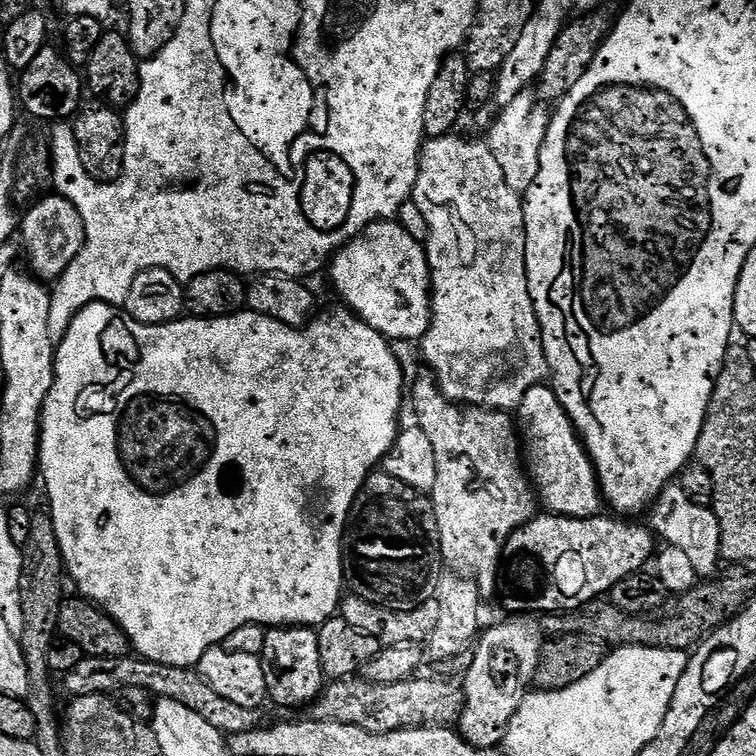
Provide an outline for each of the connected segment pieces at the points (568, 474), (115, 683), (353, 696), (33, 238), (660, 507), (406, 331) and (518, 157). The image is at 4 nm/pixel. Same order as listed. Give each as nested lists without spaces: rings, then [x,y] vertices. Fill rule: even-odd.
[[[536,384],[526,390],[516,409],[516,424],[522,443],[522,463],[539,503],[543,507],[545,504],[548,507],[545,509],[554,516],[586,518],[597,515],[602,508],[602,493],[596,468],[576,435],[572,420],[549,385]]]
[[[85,655],[82,662],[70,672],[63,673],[62,679],[69,697],[105,695],[119,692],[123,688],[137,687],[151,693],[157,699],[179,702],[201,715],[210,726],[219,732],[233,736],[259,727],[264,718],[259,709],[235,705],[215,693],[201,678],[199,671],[192,668],[170,667],[162,663],[151,663],[143,657],[92,657]],[[113,691],[113,692],[112,692]]]
[[[422,677],[390,684],[370,683],[362,678],[333,681],[325,687],[316,703],[311,705],[311,719],[344,722],[370,733],[390,733],[402,728],[446,726],[453,723],[463,708],[463,687],[446,678],[434,680]]]
[[[48,195],[35,201],[25,216],[23,213],[18,226],[18,234],[30,264],[29,271],[42,282],[58,280],[81,252],[85,242],[84,223],[74,204],[61,196]]]
[[[671,484],[665,487],[653,501],[651,512],[649,523],[653,533],[659,539],[664,538],[668,546],[683,551],[691,561],[697,577],[710,578],[719,571],[718,562],[721,563],[722,560],[721,527],[718,525],[715,511],[690,502],[690,498],[686,497],[686,492],[679,484]]]
[[[380,220],[369,224],[355,240],[349,240],[331,257],[332,284],[343,303],[378,334],[390,342],[396,340],[423,341],[432,323],[432,275],[428,269],[428,254],[423,243],[415,241],[398,222]]]
[[[525,90],[514,98],[514,102],[511,102],[510,106],[500,109],[496,120],[487,129],[488,149],[494,154],[498,167],[502,169],[502,178],[506,178],[506,186],[510,186],[512,192],[521,194],[528,192],[534,178],[538,178],[540,151],[542,142],[548,133],[549,119],[549,109],[538,106],[537,97],[531,91]]]

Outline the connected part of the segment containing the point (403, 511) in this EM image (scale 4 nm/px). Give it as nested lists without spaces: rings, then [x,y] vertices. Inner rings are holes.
[[[377,470],[371,476],[367,476],[360,488],[360,492],[354,498],[352,509],[348,515],[348,525],[344,527],[344,546],[342,551],[344,553],[344,582],[347,591],[353,596],[366,598],[366,602],[374,602],[386,610],[405,612],[406,610],[414,610],[414,606],[422,606],[422,602],[433,599],[436,595],[436,583],[440,581],[442,575],[442,561],[440,558],[438,522],[434,518],[434,506],[431,499],[425,493],[415,492],[413,488],[406,486],[406,482],[398,482],[398,478],[394,478],[382,470]]]

